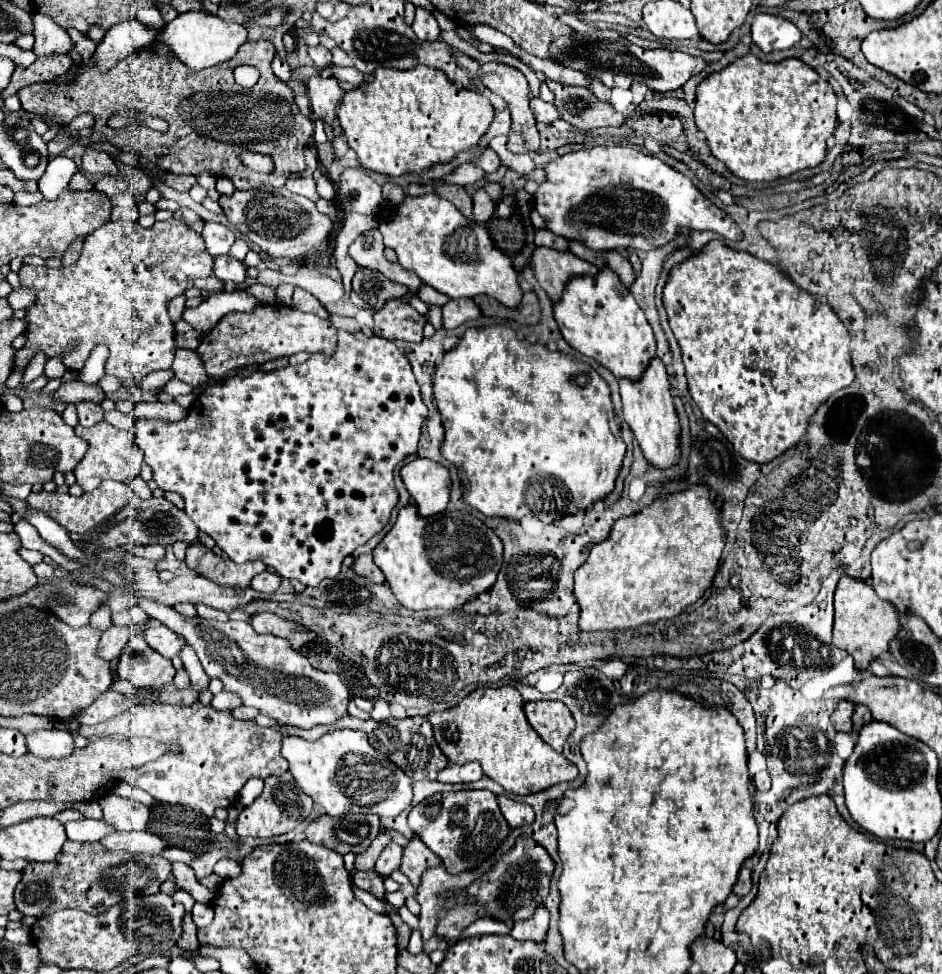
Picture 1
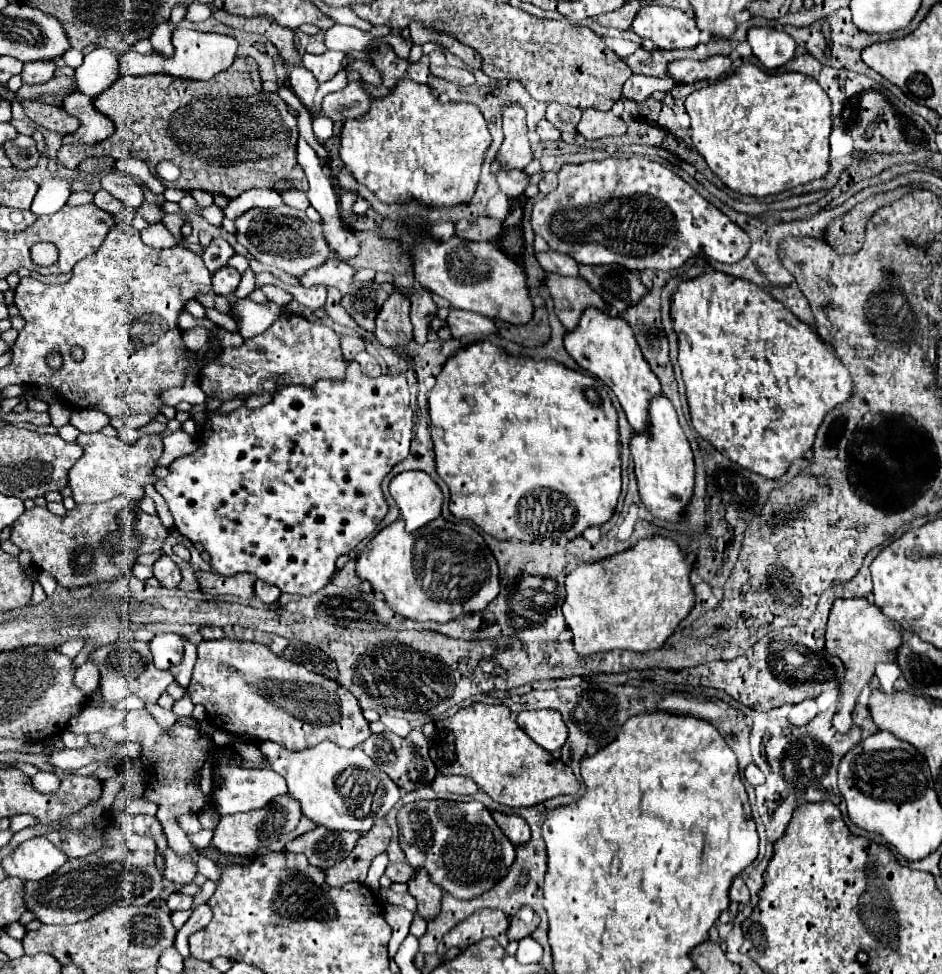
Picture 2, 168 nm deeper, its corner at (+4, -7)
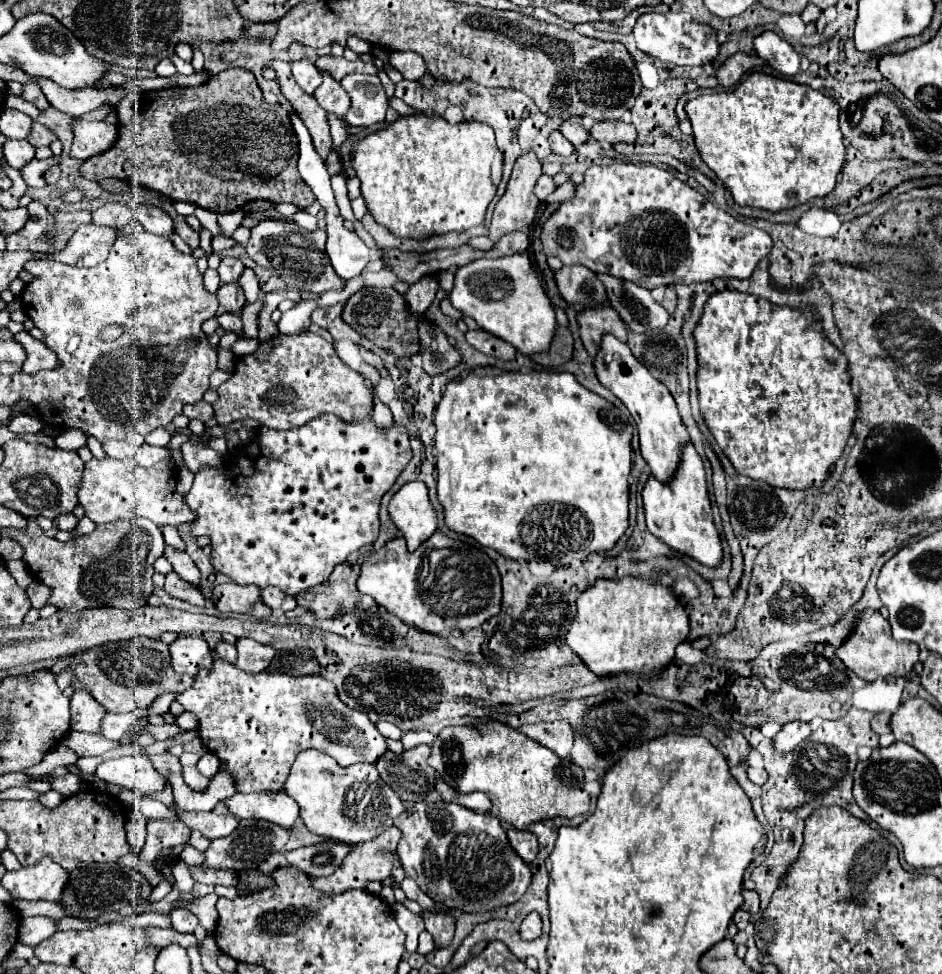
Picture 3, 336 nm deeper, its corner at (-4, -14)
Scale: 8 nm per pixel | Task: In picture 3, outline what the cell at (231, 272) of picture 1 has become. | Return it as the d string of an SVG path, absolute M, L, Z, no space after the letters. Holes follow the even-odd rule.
M222 284L222 286L218 288L216 296L218 296L220 306L222 306L226 312L232 312L232 314L238 314L238 312L244 308L244 304L246 304L244 292L242 292L242 288L240 288L238 284Z

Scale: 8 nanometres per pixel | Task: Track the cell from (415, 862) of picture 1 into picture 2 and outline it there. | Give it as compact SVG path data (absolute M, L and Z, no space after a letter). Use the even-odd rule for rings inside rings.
M422 869L414 871L412 881L408 881L408 893L418 901L418 915L422 919L430 919L440 911L440 899L442 899L442 889L430 881L428 873Z

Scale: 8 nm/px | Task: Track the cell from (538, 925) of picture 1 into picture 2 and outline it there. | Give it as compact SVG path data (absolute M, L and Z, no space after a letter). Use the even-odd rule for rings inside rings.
M522 907L514 921L510 921L510 929L508 929L508 941L520 941L524 937L530 937L530 933L538 927L540 917L532 911L532 907Z

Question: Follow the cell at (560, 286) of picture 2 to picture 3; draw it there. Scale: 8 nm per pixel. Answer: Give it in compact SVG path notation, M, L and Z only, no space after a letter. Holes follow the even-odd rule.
M612 308L582 310L578 314L578 324L580 324L580 336L582 336L582 342L584 342L584 348L588 350L588 354L592 358L600 350L604 334L612 334L622 342L628 340L626 324L620 320L616 310L612 310Z

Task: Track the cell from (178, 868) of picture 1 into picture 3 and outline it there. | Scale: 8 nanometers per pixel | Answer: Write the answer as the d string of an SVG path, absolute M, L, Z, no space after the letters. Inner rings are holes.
M186 908L172 910L170 918L172 918L172 928L176 932L194 932L194 928L198 926L198 918Z

